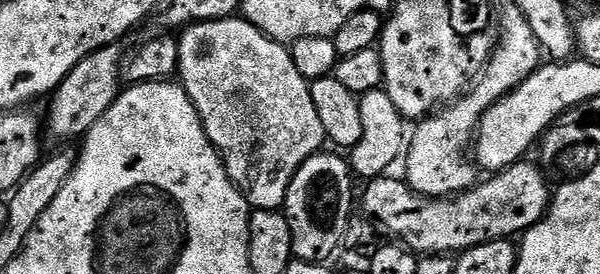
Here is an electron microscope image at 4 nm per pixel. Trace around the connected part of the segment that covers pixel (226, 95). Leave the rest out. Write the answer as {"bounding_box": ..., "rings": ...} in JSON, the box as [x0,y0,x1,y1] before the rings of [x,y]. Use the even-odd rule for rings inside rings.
{"bounding_box":[177,16,326,211],"rings":[[[241,16],[227,17],[225,19],[200,20],[194,24],[186,25],[178,35],[178,62],[177,74],[179,82],[189,94],[199,117],[202,119],[203,129],[206,131],[210,142],[218,150],[223,159],[227,173],[234,182],[237,189],[246,198],[252,209],[273,209],[278,211],[285,203],[288,188],[291,185],[297,170],[316,152],[320,151],[326,143],[324,126],[318,117],[317,108],[313,105],[310,81],[298,73],[297,66],[293,63],[290,49],[278,40],[269,39],[259,28],[253,26]]]}

